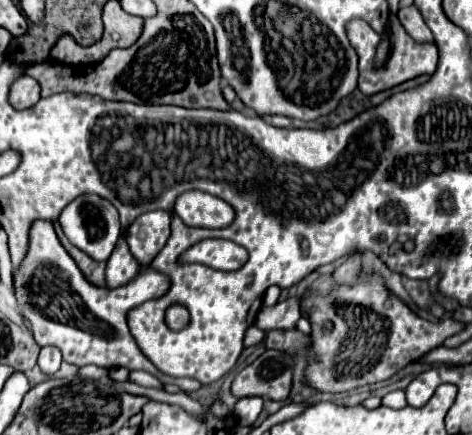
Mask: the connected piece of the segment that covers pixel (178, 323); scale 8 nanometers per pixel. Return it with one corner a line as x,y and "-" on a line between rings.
175,305
173,309
169,309
169,313
167,313
167,325
171,327
171,329
183,329
185,325
187,325
187,313
185,313
185,309
179,309
181,305

